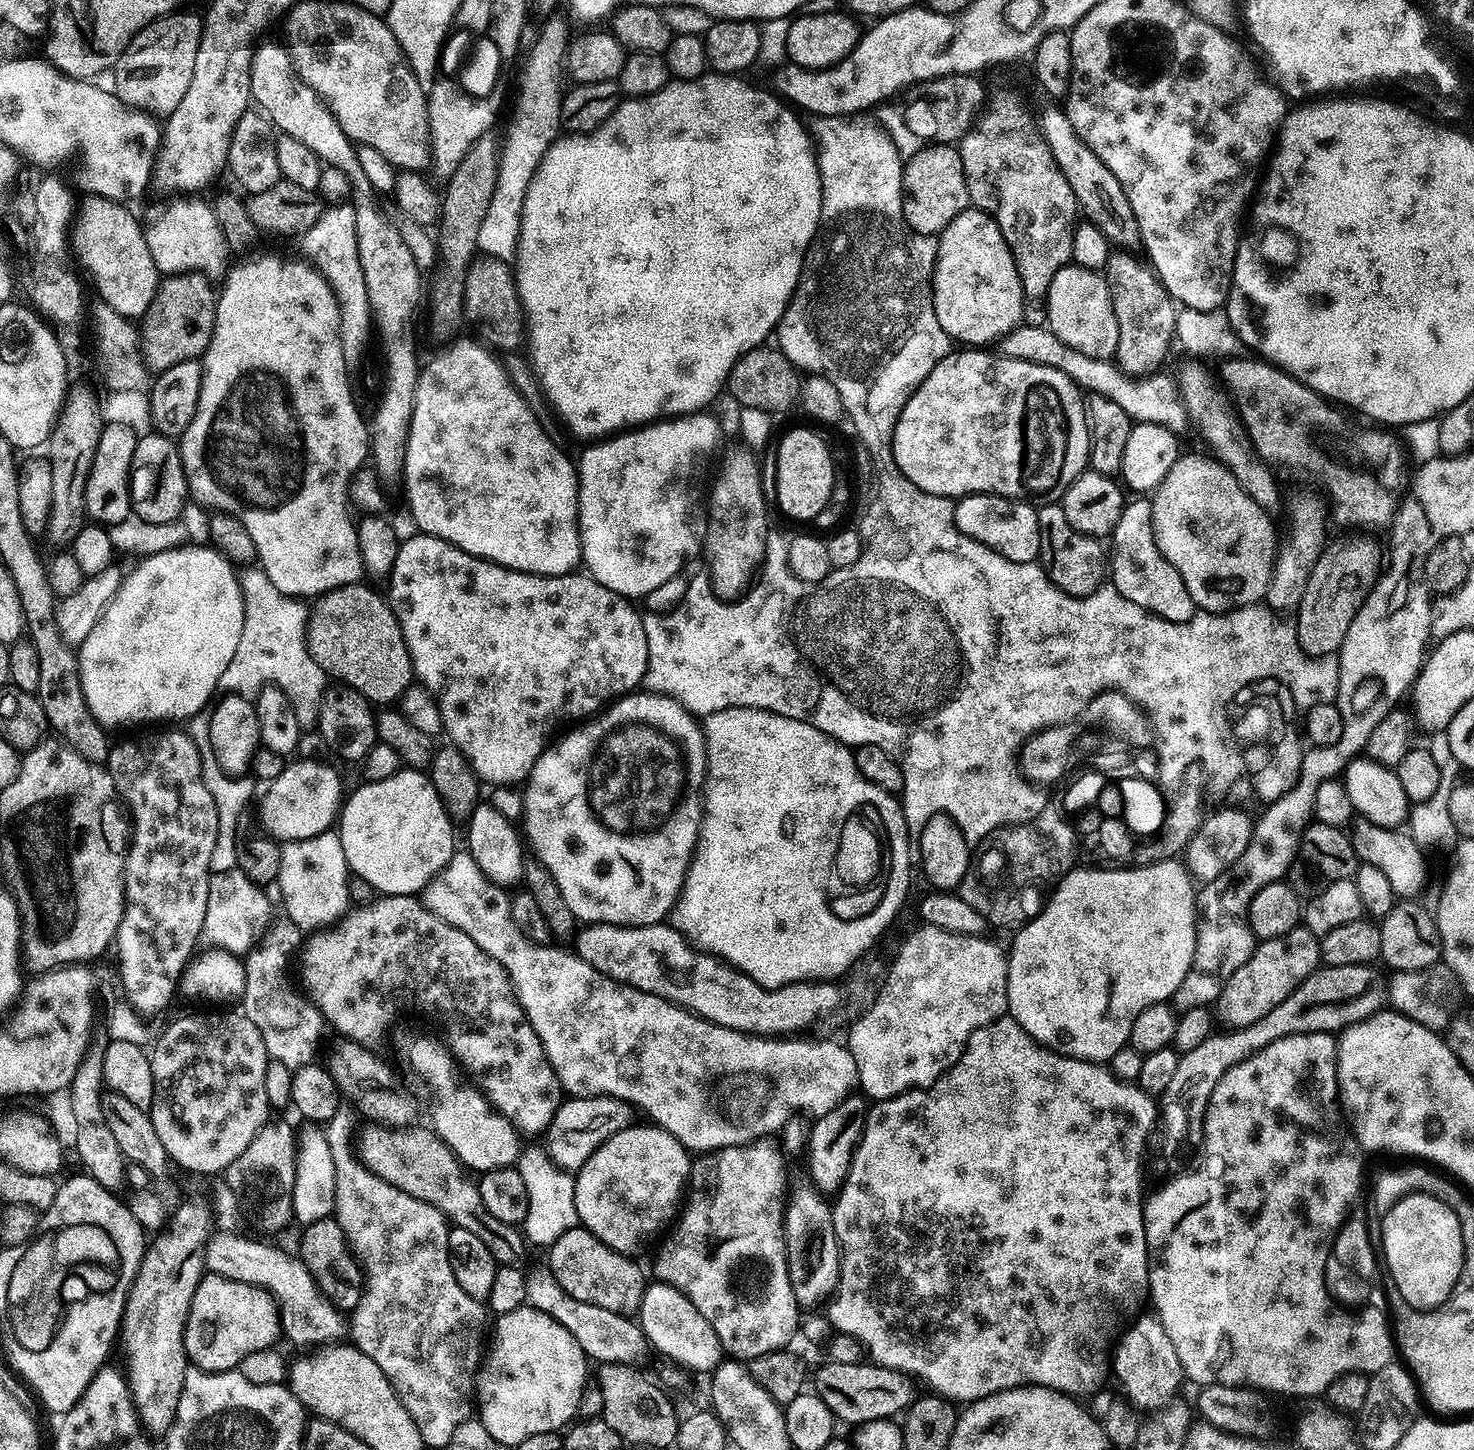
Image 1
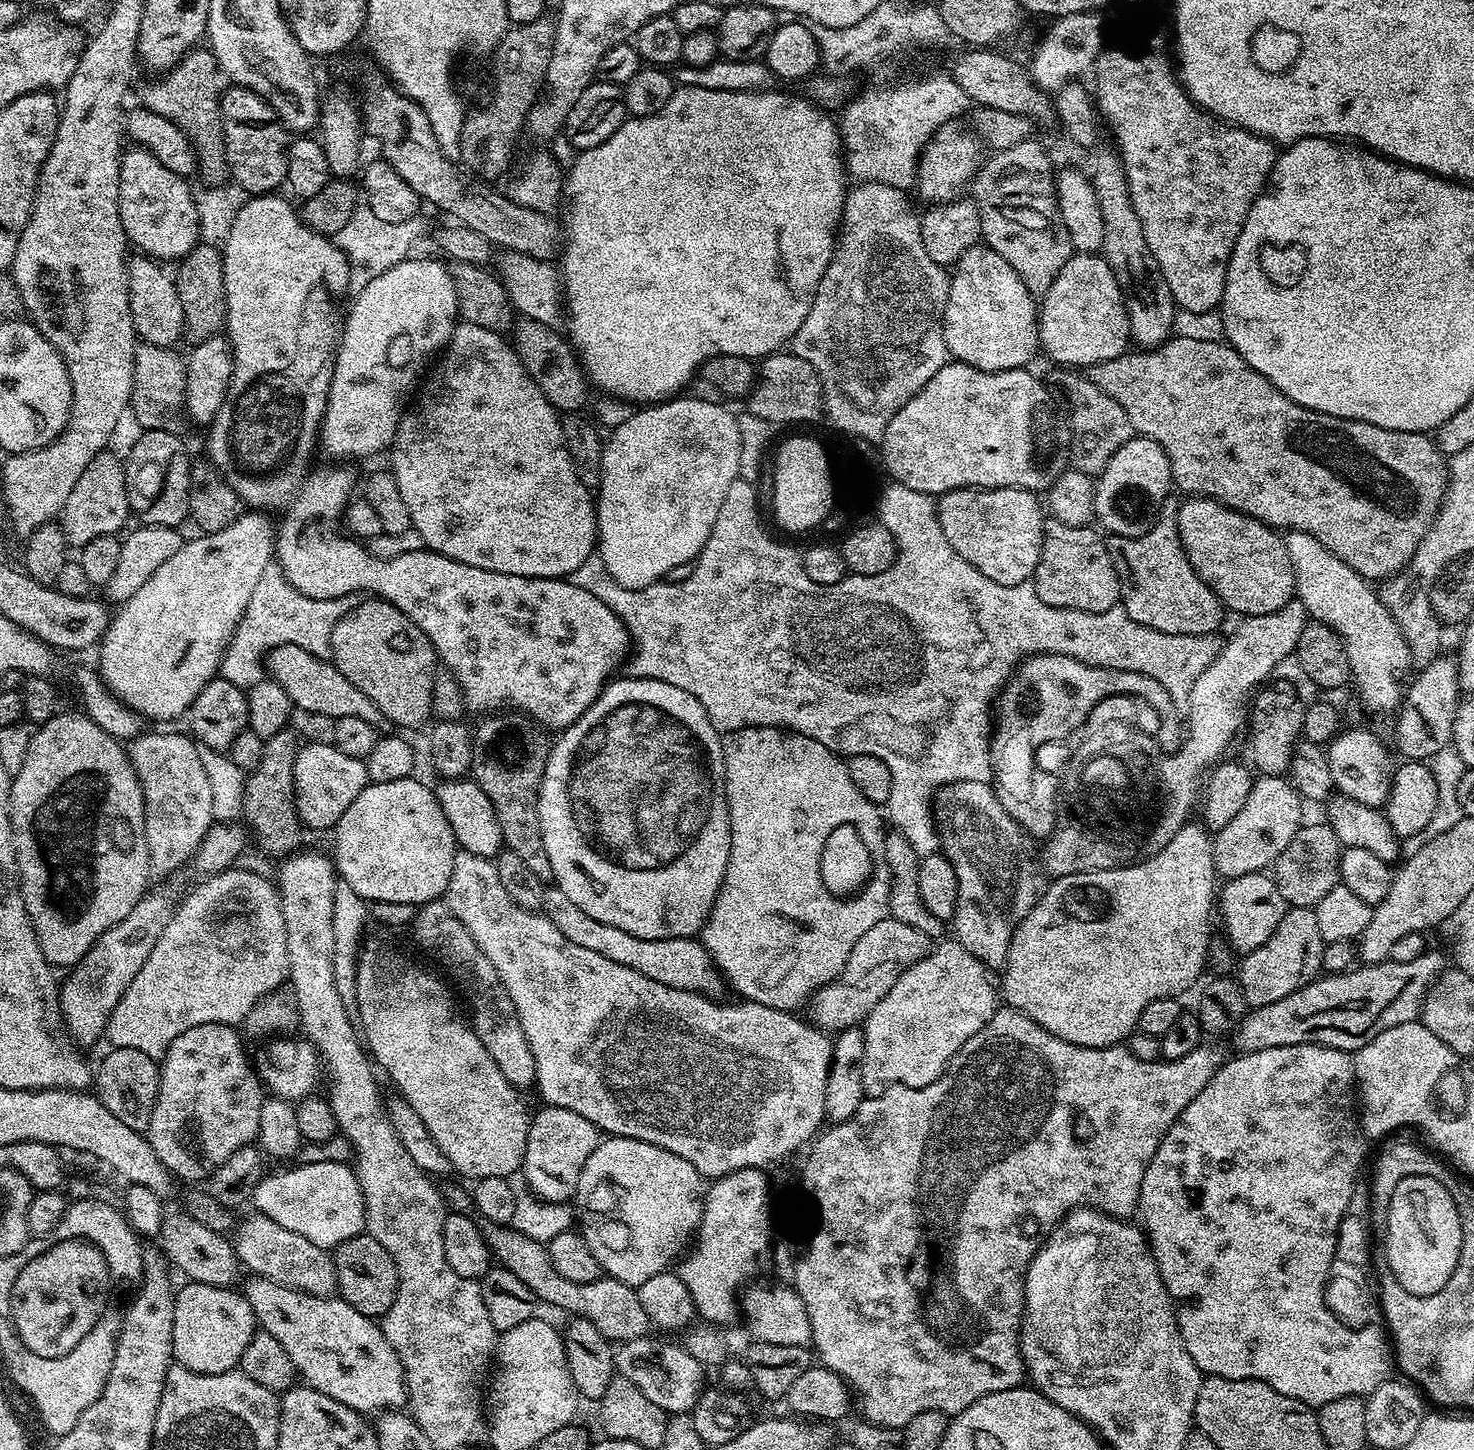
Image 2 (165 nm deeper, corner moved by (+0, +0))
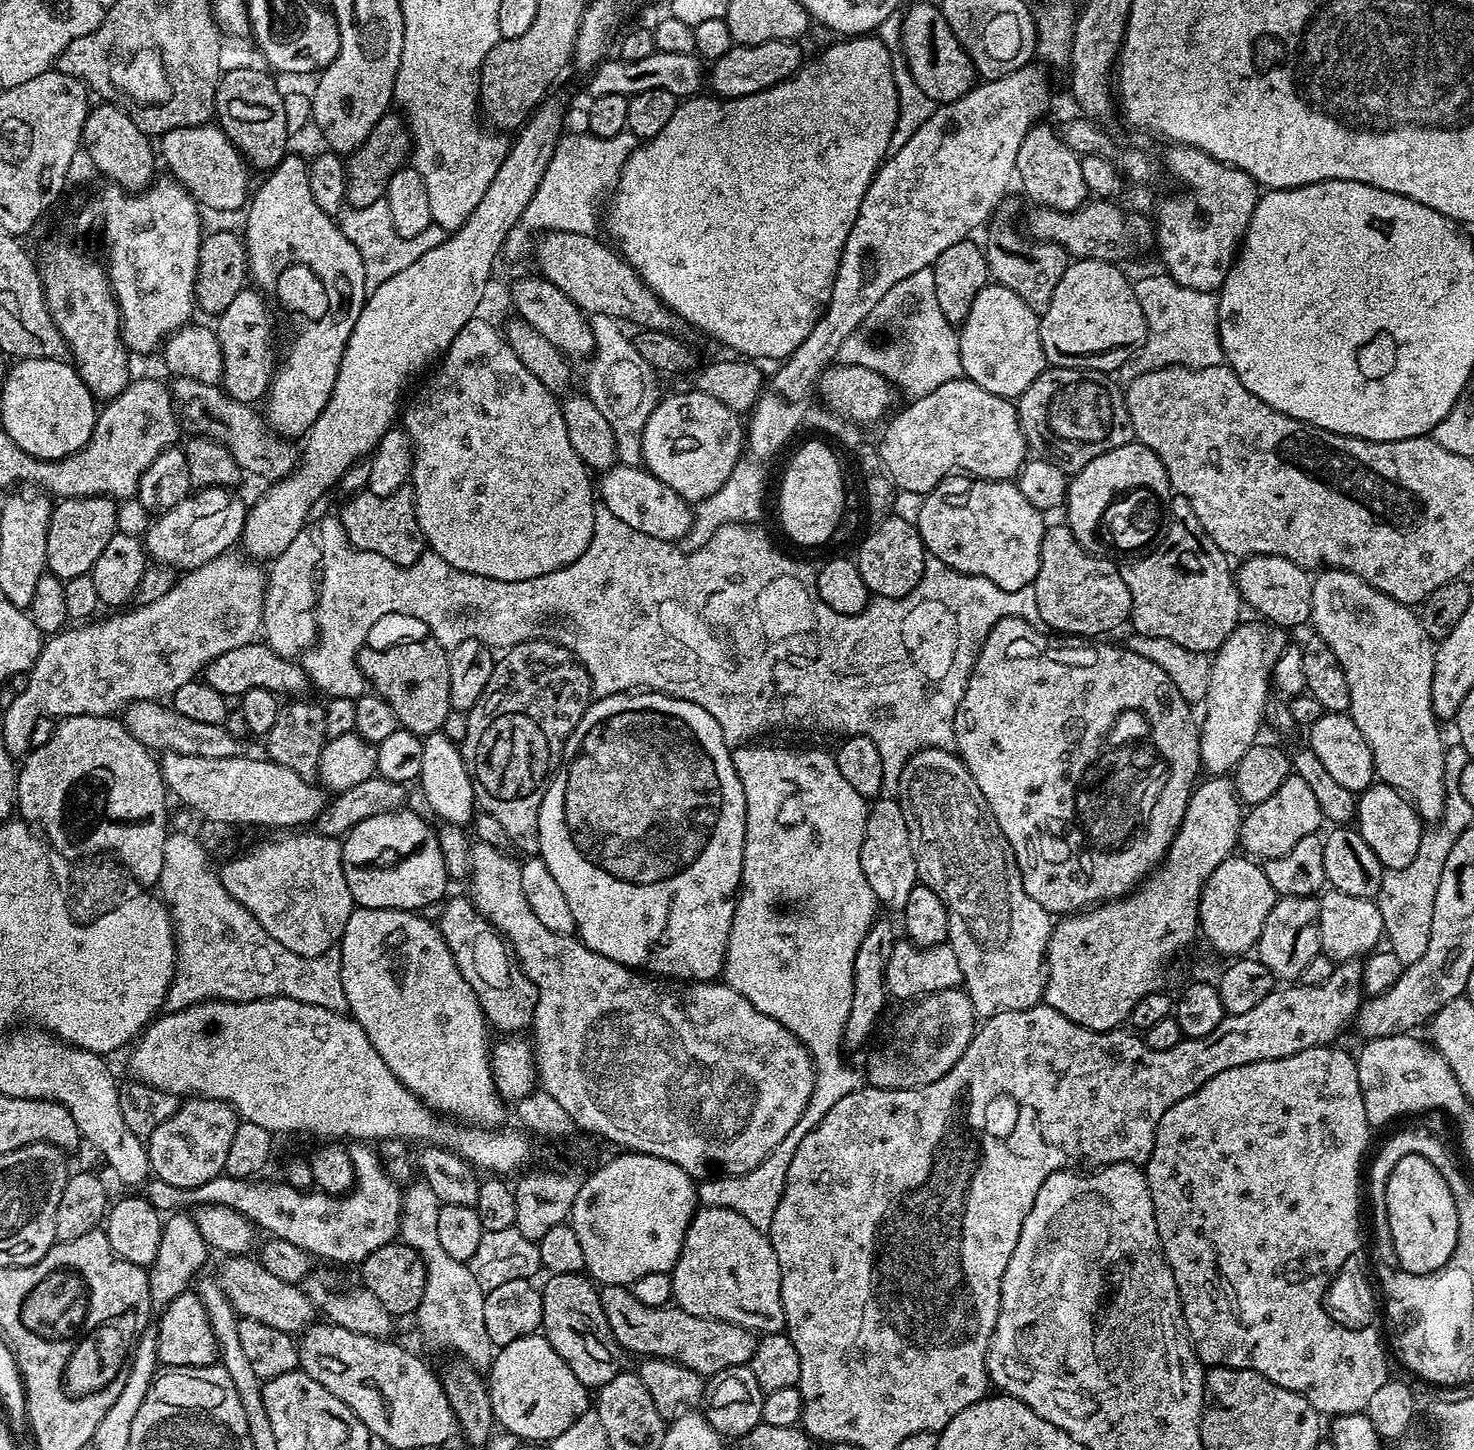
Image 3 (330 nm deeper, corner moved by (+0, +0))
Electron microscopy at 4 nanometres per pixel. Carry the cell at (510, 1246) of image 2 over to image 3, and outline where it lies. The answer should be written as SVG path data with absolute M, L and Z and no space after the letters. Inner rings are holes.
M623 1284L603 1285L599 1293L606 1322L610 1322L610 1330L625 1353L637 1352L640 1358L675 1360L705 1378L717 1376L727 1368L751 1365L757 1337L749 1328L712 1320L709 1316L686 1314L686 1310L675 1306L642 1306L634 1298L631 1287Z

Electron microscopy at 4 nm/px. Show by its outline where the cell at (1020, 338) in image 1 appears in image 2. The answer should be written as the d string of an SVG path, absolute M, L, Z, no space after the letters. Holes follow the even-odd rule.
M1173 335L1156 348L1129 350L1118 358L1091 365L1086 375L1090 382L1094 382L1094 386L1098 386L1098 390L1106 390L1106 394L1110 394L1110 398L1114 398L1114 402L1118 402L1118 406L1126 410L1126 418L1130 418L1133 429L1139 435L1158 442L1158 446L1166 450L1170 458L1172 483L1177 489L1181 488L1182 491L1188 492L1184 494L1192 496L1207 496L1210 500L1216 500L1227 508L1252 516L1277 530L1310 534L1318 538L1318 542L1322 542L1326 550L1338 554L1338 558L1342 558L1346 566L1350 566L1369 582L1383 582L1402 571L1410 562L1414 550L1418 550L1418 542L1422 542L1422 538L1428 533L1428 527L1434 522L1440 503L1444 501L1444 491L1448 488L1448 465L1444 453L1436 447L1435 439L1431 435L1406 430L1386 430L1370 422L1334 418L1330 414L1298 406L1298 402L1286 398L1282 390L1262 378L1262 374L1251 368L1227 342L1198 342L1198 338Z

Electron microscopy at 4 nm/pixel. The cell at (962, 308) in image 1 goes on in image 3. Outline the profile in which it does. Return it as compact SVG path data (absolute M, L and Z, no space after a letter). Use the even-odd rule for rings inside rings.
M989 282L974 298L970 306L970 314L966 314L964 323L959 325L960 353L962 354L962 370L967 379L972 380L982 390L990 390L990 394L1018 398L1042 374L1046 367L1042 342L1040 341L1040 316L1014 290L1002 284Z

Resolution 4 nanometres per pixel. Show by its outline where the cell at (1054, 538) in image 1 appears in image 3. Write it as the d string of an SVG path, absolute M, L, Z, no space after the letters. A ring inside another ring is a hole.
M1060 522L1060 524L1049 523L1045 527L1036 583L1031 587L1038 602L1040 624L1045 629L1056 634L1063 634L1068 638L1107 637L1104 636L1107 632L1112 632L1115 628L1122 627L1123 624L1127 625L1132 615L1130 590L1126 590L1126 582L1122 578L1120 568L1111 559L1086 551L1078 542L1078 538L1074 538L1067 523L1064 522Z

